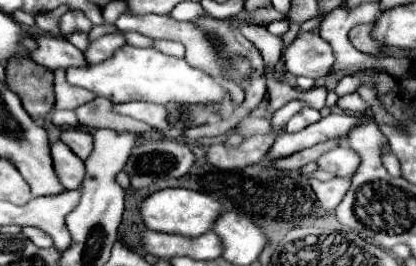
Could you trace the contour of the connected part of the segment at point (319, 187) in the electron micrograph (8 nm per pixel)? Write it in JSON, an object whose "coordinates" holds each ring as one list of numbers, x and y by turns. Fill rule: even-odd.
{"coordinates":[[311,178,309,182,311,182,311,188,317,194,321,206,331,212,335,210,337,202,343,198,345,190,349,188,349,180,345,180,345,178,333,178,329,182,321,182,317,178]]}

